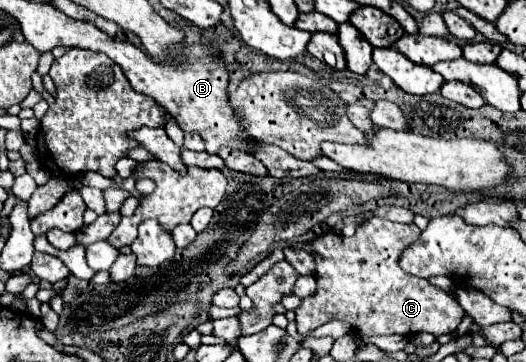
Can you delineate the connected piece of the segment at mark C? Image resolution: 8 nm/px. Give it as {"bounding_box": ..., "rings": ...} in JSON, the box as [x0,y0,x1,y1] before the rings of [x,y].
{"bounding_box":[296,217,464,335],"rings":[[[370,217],[352,237],[338,233],[316,237],[312,247],[316,251],[318,291],[312,297],[302,299],[302,305],[296,309],[298,333],[306,335],[332,319],[340,319],[362,335],[454,335],[464,317],[464,309],[458,301],[446,291],[430,285],[426,279],[402,271],[398,265],[400,251],[414,243],[420,233],[422,231],[414,223],[402,225]]]}

